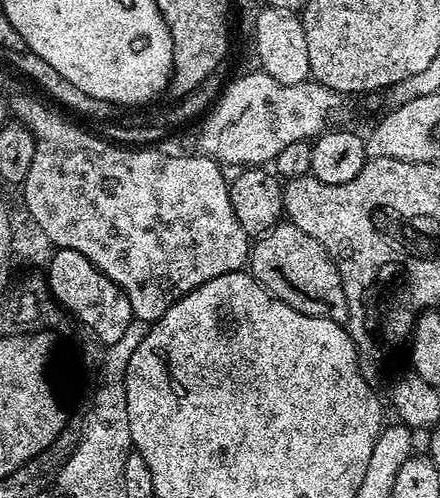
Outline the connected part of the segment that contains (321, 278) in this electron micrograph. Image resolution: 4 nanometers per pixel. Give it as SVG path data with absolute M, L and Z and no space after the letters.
M274 224L250 245L249 271L269 295L293 306L293 310L346 325L349 302L333 258L329 258L325 246L321 246L317 238L309 238L309 234L305 234L305 230L297 230L295 224Z

